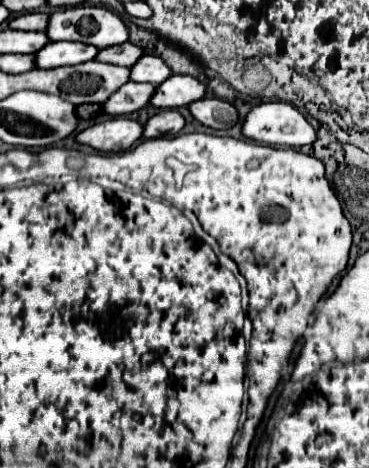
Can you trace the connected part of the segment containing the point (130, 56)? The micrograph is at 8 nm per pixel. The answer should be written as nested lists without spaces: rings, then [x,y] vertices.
[[[124,43],[120,47],[108,47],[104,51],[100,51],[100,55],[96,57],[102,63],[110,63],[110,65],[122,65],[122,67],[134,67],[136,61],[144,55],[144,49],[132,43]]]

